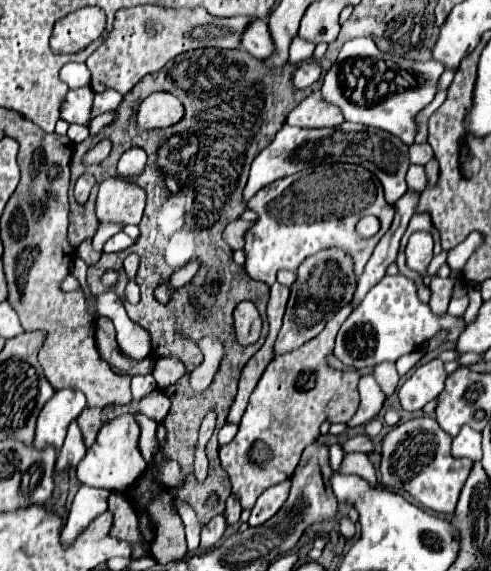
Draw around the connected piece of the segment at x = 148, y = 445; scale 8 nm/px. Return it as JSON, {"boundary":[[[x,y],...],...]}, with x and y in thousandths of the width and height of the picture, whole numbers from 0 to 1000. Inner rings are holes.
{"boundary":[[[277,722],[273,732],[281,739],[293,739],[293,753],[289,753],[289,767],[285,767],[285,788],[289,788],[289,799],[297,806],[310,806],[314,795],[318,795],[318,788],[322,788],[322,771],[318,771],[318,750],[322,750],[322,743],[310,732],[301,732],[301,729],[285,725],[285,722]]]}

